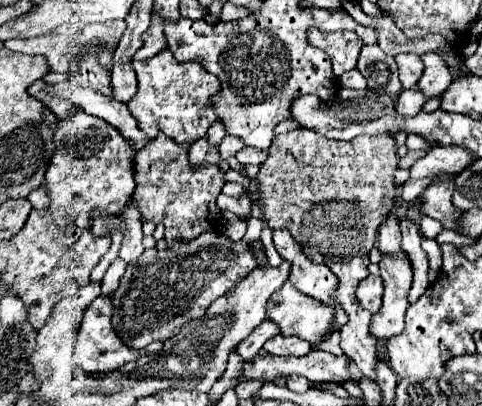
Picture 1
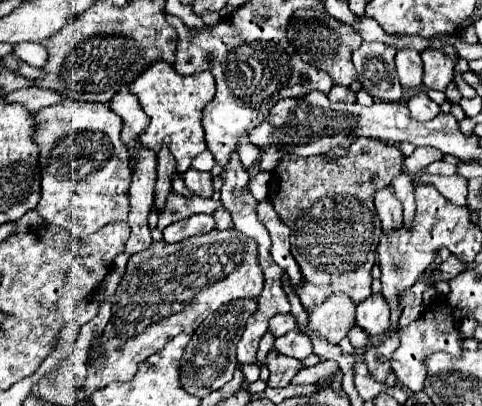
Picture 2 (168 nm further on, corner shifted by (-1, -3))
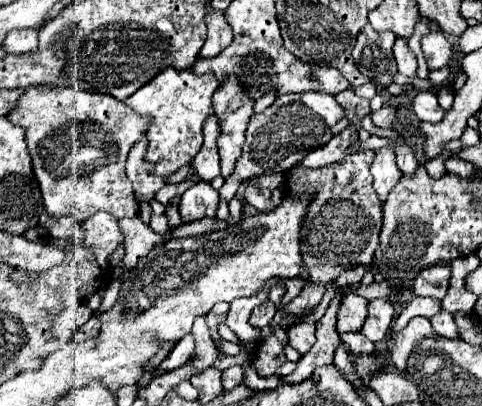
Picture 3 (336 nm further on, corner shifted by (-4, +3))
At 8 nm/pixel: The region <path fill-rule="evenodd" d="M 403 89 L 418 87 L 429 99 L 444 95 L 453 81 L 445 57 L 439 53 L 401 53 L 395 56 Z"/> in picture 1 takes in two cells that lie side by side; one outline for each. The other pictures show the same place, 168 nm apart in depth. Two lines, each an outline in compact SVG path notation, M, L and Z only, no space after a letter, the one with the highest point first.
M429 52L421 55L421 59L425 68L417 87L429 99L444 95L453 81L453 75L445 62L445 57L439 53Z
M401 53L395 56L399 70L399 80L403 89L417 87L425 68L421 55L414 53Z

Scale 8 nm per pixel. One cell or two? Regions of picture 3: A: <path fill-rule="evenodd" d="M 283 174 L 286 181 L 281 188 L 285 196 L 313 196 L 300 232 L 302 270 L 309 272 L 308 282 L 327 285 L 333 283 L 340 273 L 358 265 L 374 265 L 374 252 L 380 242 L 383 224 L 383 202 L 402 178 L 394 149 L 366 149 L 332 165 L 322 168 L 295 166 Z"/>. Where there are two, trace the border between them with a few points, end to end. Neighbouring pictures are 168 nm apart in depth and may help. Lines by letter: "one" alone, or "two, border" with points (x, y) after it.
A: two, border (374, 151), (369, 165), (369, 172), (372, 178), (372, 187), (382, 202)

